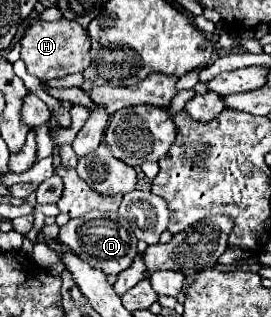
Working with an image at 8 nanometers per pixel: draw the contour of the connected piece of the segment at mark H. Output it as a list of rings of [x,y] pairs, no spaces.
[[[57,20],[57,22],[37,22],[27,28],[27,32],[21,38],[21,60],[27,66],[27,72],[41,78],[61,78],[67,74],[83,72],[89,64],[89,50],[91,50],[91,38],[83,26],[75,20]]]

